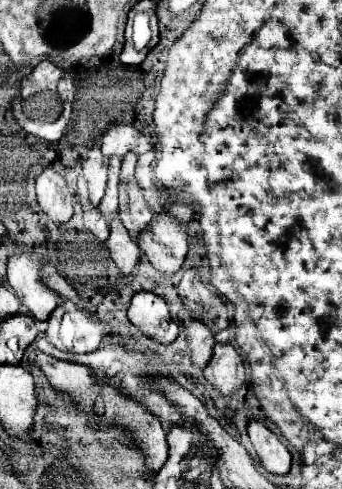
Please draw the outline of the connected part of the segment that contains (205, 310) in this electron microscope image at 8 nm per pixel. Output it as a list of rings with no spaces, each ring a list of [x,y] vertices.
[[[189,269],[183,273],[177,291],[189,313],[205,323],[211,333],[219,333],[229,327],[229,305],[201,281],[197,269]]]

